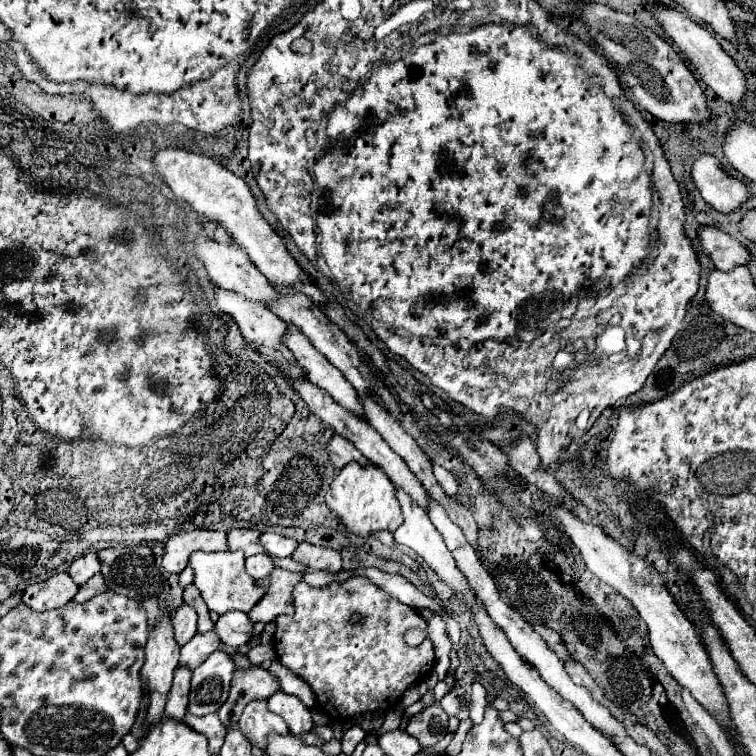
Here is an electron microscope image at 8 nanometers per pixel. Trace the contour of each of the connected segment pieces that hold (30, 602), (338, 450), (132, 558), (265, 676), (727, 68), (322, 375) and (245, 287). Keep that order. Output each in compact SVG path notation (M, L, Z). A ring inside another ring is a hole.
M59 572L41 584L31 584L23 592L23 602L37 612L53 610L71 602L77 590L79 584L75 584L67 572Z
M335 434L329 442L327 442L327 452L329 452L329 460L335 468L343 468L345 464L349 464L351 460L359 462L361 466L365 466L369 460L343 436Z
M121 546L121 548L99 550L97 556L101 560L101 574L107 580L109 590L139 600L147 610L151 626L159 618L159 600L167 600L169 608L179 608L179 604L183 604L183 588L179 586L179 576L167 572L161 566L159 550L151 546Z
M253 666L249 670L237 670L235 684L231 686L227 702L219 710L221 722L229 728L239 722L243 708L255 698L269 698L279 692L277 676L271 676L269 670L261 666Z
M653 4L651 6L653 16L661 22L661 26L665 28L667 36L671 38L671 42L685 54L687 60L691 60L691 64L697 68L697 72L701 74L703 82L725 102L729 104L739 104L745 98L747 92L747 84L745 84L745 74L737 68L737 64L733 62L733 58L719 46L719 42L713 38L713 34L709 30L705 30L703 26L695 24L691 18L687 18L685 14L671 10L667 6L661 4Z
M287 326L287 346L291 348L291 352L295 352L295 358L299 360L299 364L303 364L303 368L307 368L307 378L323 388L337 404L341 404L345 410L349 410L351 414L365 418L365 410L363 404L355 392L355 388L345 380L345 376L341 374L341 370L337 370L305 336L301 330L297 330L295 326Z
M199 236L199 240L195 240L195 256L201 258L201 262L205 264L209 278L215 286L219 286L223 290L233 290L233 292L245 296L247 300L261 304L265 308L269 308L269 302L275 302L279 298L277 292L271 288L271 284L267 284L267 278L255 268L255 264L251 264L249 256L237 244L207 240L207 238Z

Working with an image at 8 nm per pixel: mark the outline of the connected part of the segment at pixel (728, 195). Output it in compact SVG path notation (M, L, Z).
M709 154L701 156L693 164L693 182L699 188L703 200L723 214L739 210L751 198L747 184L731 174L727 176L719 160Z

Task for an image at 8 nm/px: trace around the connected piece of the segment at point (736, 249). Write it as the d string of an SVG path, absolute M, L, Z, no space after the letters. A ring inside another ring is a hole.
M707 226L699 230L699 238L703 250L711 256L717 270L731 272L735 266L747 266L751 252L723 230Z

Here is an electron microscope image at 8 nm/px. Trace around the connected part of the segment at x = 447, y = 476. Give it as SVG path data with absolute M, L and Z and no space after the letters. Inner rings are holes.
M433 466L433 474L435 474L437 482L441 484L441 488L445 490L447 496L455 496L457 494L459 482L457 482L457 478L449 470L445 470L443 466Z

